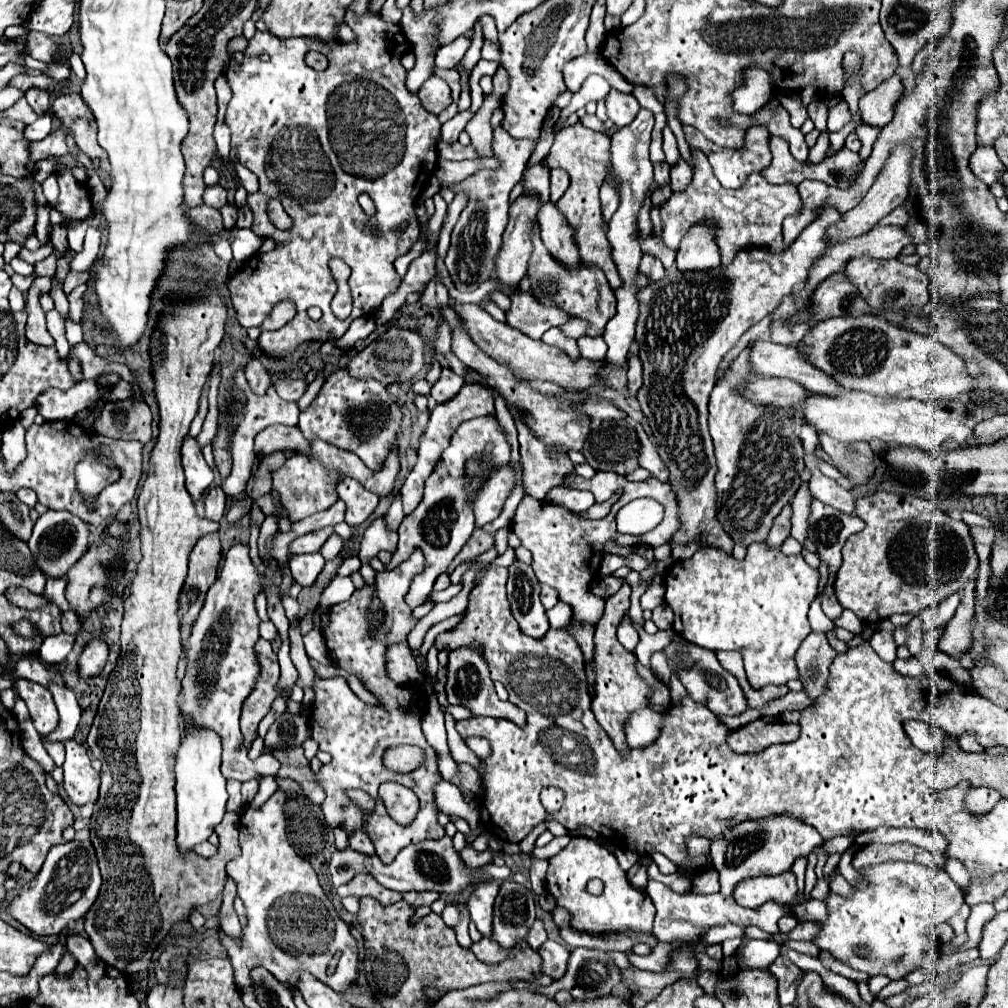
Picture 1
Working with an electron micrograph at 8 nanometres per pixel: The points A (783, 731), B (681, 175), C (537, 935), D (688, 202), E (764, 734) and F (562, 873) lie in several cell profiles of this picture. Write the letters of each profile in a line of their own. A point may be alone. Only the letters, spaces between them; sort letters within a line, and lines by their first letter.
A E
B
C
D
F

